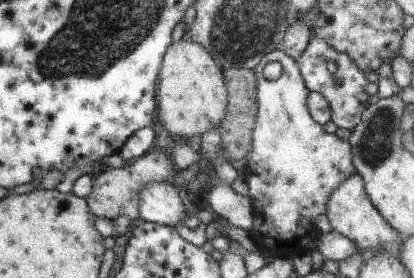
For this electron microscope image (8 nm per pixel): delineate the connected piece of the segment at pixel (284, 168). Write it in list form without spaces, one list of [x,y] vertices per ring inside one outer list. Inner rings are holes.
[[[280,48],[267,53],[254,67],[257,79],[257,115],[252,133],[252,149],[246,159],[245,178],[247,180],[247,196],[254,209],[253,230],[261,237],[261,243],[267,245],[267,252],[285,258],[310,254],[318,247],[320,231],[313,221],[320,215],[327,215],[327,201],[331,193],[347,181],[356,171],[352,162],[352,149],[347,140],[328,134],[323,126],[313,121],[307,109],[309,90],[301,75],[299,62],[293,61]],[[271,61],[279,61],[282,73],[279,79],[265,79],[263,68]]]

